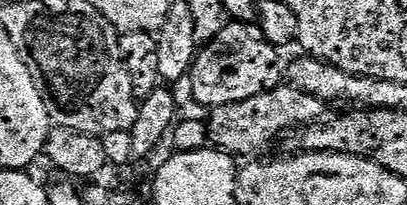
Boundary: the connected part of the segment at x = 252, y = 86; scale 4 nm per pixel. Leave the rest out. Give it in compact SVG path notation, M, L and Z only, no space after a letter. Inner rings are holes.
M227 24L217 41L211 42L195 57L188 82L194 85L194 98L205 108L236 104L265 90L275 89L283 81L278 67L279 51L257 33L242 24Z

